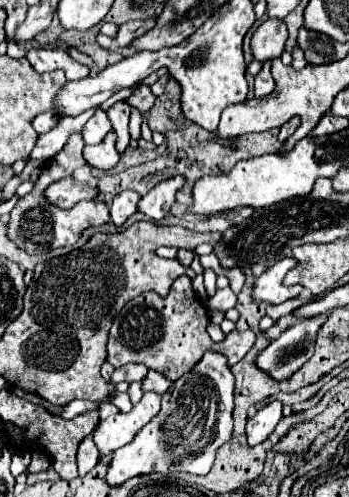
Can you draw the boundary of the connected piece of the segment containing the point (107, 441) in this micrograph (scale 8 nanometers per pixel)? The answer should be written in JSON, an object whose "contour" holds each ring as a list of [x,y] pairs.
{"contour":[[[145,393],[137,405],[129,413],[117,413],[107,417],[105,421],[99,421],[93,441],[101,453],[101,457],[111,455],[115,449],[127,445],[133,441],[135,433],[151,421],[155,413],[159,413],[161,407],[161,395],[157,393]]]}

